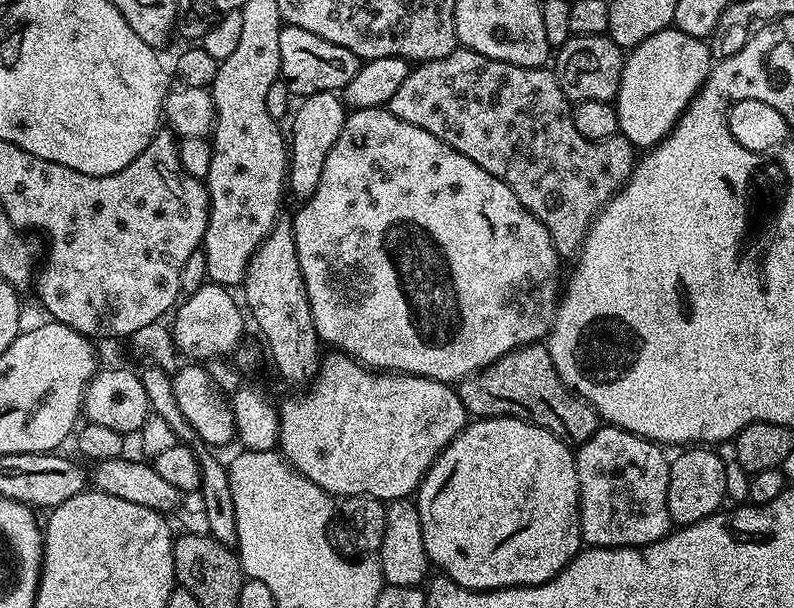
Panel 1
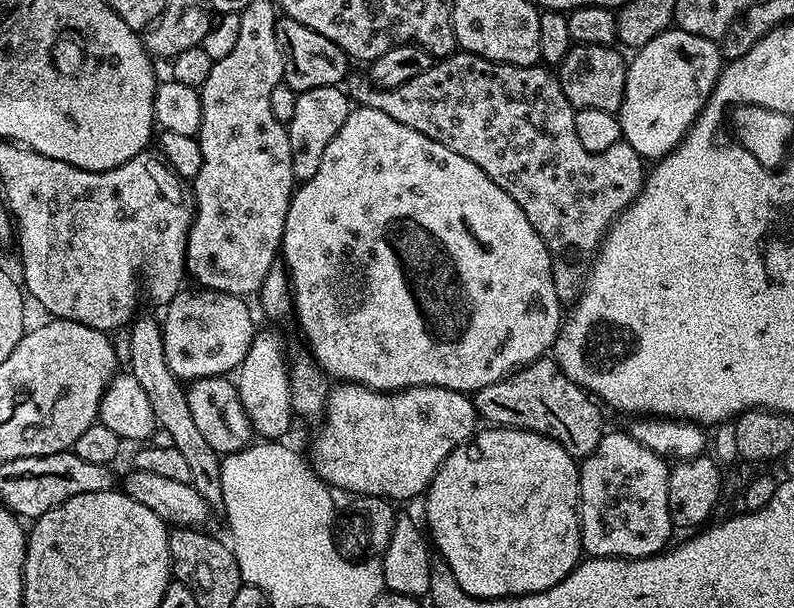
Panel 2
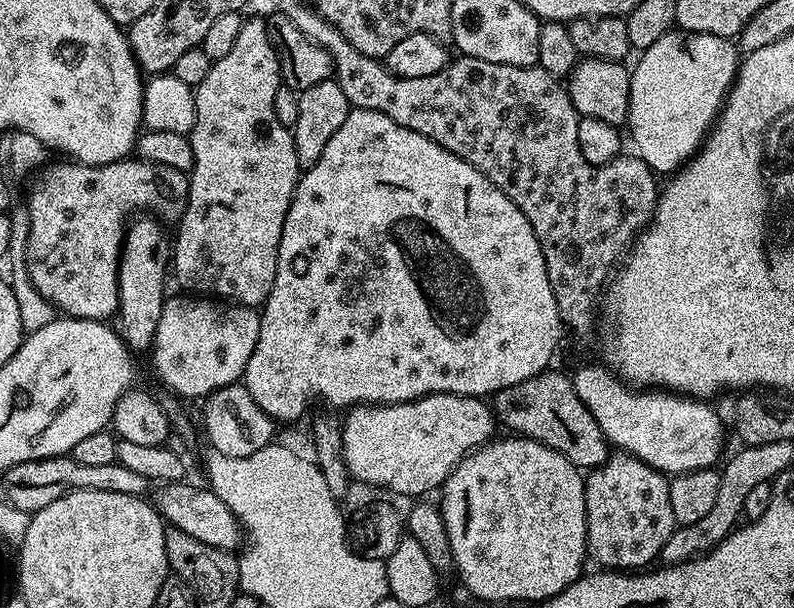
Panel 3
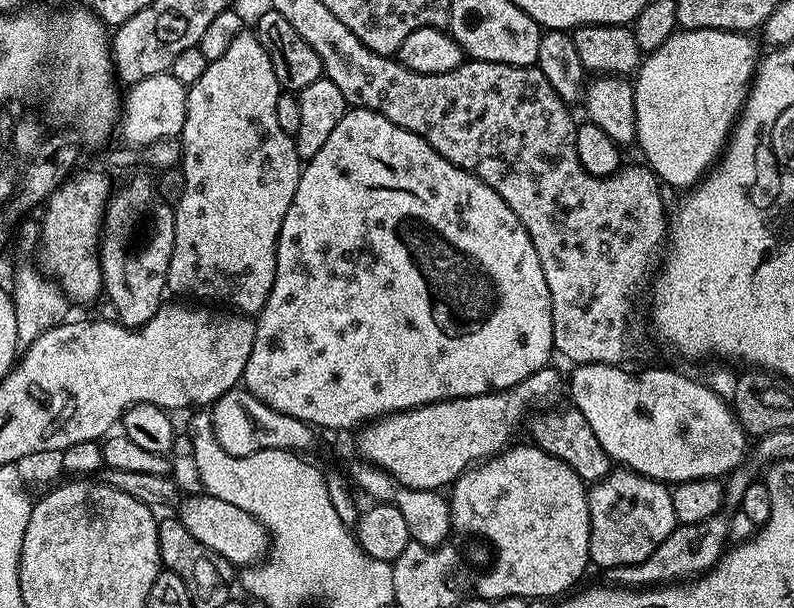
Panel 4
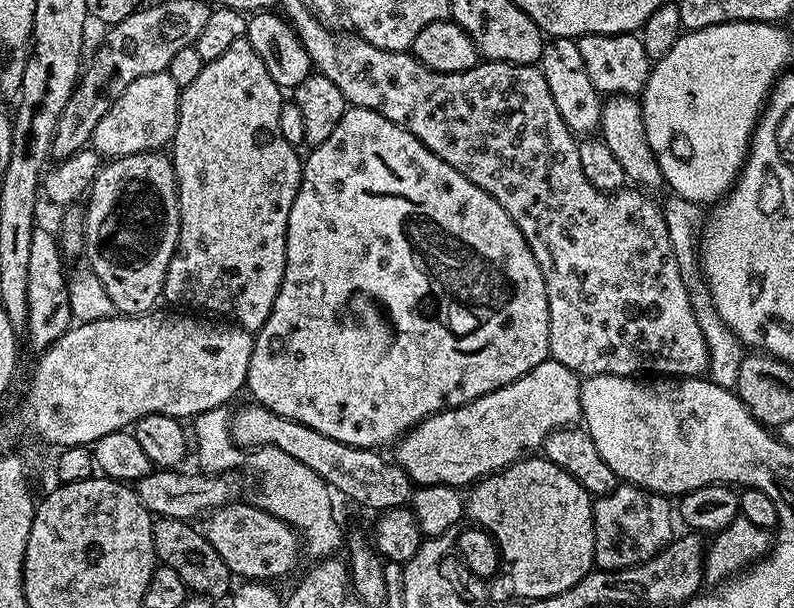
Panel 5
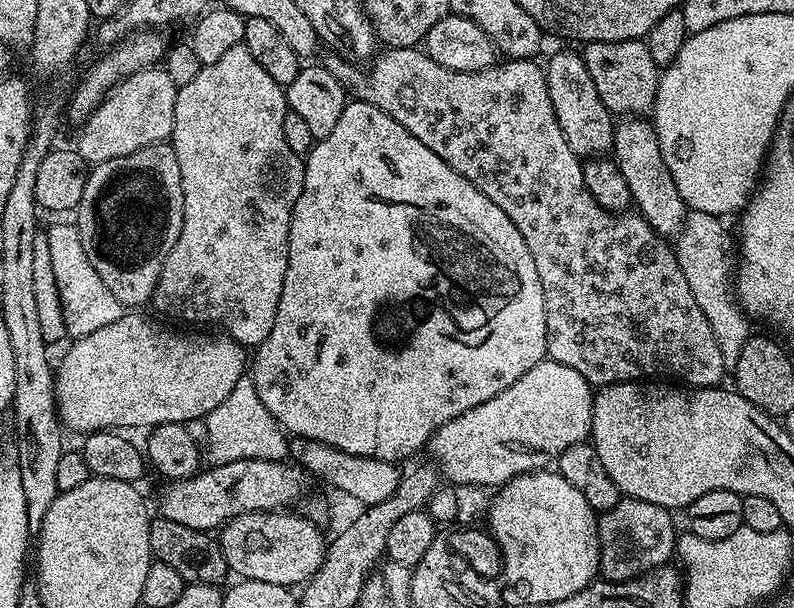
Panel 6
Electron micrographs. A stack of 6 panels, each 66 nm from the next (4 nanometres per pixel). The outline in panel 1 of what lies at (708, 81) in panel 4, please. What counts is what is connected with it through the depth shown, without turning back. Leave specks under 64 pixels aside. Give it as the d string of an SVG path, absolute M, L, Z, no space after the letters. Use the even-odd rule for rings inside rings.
M674 26L663 28L658 34L650 34L650 38L631 49L624 58L624 69L614 101L619 135L625 136L640 150L659 144L676 125L676 119L684 113L684 107L696 96L713 63L709 45L701 37L686 34Z

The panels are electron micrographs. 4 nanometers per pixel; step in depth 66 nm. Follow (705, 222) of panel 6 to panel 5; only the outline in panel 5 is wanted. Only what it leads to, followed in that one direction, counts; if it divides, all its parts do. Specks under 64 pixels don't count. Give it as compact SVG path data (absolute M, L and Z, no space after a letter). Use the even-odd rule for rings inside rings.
M671 193L661 203L661 212L666 218L667 230L670 233L671 246L678 261L679 273L690 294L691 309L706 338L708 348L708 378L723 388L735 389L738 380L739 367L744 361L746 350L736 335L722 322L717 308L713 304L708 286L703 281L703 273L699 268L698 236L696 229L702 222L702 210L699 205L689 202L676 193Z

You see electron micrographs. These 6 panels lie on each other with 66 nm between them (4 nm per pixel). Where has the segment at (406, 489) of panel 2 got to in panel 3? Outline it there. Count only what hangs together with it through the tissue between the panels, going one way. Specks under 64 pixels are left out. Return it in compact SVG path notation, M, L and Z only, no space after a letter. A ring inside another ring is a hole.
M430 394L401 404L357 404L347 409L342 420L344 433L344 461L353 481L373 484L376 488L389 488L400 496L424 498L427 492L435 493L456 465L470 452L475 452L493 439L498 421L489 405L478 396L458 394Z

